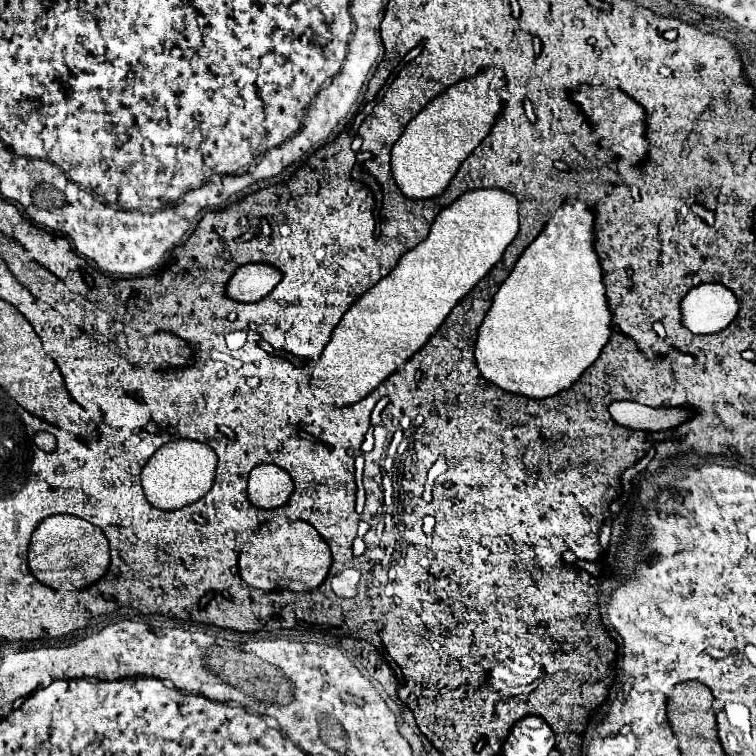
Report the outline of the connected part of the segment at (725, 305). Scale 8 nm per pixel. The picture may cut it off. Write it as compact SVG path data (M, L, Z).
M702 283L686 293L680 309L684 327L696 335L710 335L726 329L734 321L738 303L734 293L722 283Z

